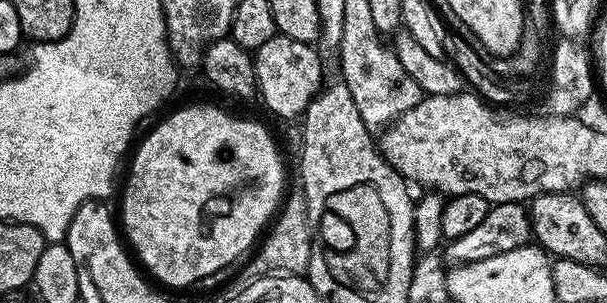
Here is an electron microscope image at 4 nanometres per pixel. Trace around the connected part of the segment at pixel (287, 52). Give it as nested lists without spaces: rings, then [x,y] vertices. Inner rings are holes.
[[[278,34],[271,38],[271,42],[263,42],[263,46],[256,48],[253,56],[259,100],[262,100],[275,115],[282,116],[285,122],[293,122],[304,117],[305,107],[321,91],[323,81],[326,79],[324,78],[325,72],[321,69],[321,59],[323,59],[322,53],[314,45],[295,42],[295,38],[287,38]]]

